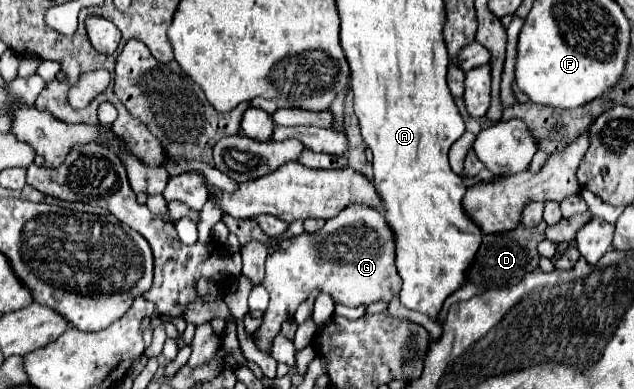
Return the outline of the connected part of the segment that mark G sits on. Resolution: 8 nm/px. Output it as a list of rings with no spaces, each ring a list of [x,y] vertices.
[[[347,205],[337,217],[327,219],[323,229],[319,229],[313,235],[299,235],[293,239],[285,239],[279,243],[279,249],[267,257],[267,275],[263,281],[263,287],[267,289],[271,301],[269,307],[263,315],[263,325],[257,329],[255,343],[259,349],[269,351],[271,339],[279,333],[281,323],[287,319],[293,319],[293,313],[297,307],[309,297],[313,289],[325,291],[333,297],[335,303],[343,303],[349,307],[359,307],[359,305],[371,305],[375,301],[391,301],[393,295],[399,293],[401,289],[401,277],[395,267],[395,241],[393,241],[393,231],[389,229],[385,217],[381,211],[371,209],[369,205]]]

